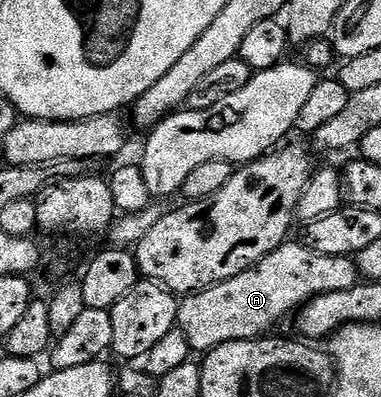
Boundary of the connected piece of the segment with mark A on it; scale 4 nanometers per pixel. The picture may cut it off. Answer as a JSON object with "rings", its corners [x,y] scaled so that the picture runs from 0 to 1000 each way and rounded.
{"rings":[[[766,602],[753,612],[709,632],[690,652],[672,660],[646,683],[614,693],[546,728],[496,738],[472,758],[472,804],[467,824],[488,844],[507,884],[543,884],[572,874],[583,864],[606,859],[656,859],[690,851],[743,798],[756,798],[780,786],[790,773],[843,748],[848,738],[908,733],[940,715],[940,680],[924,647],[879,647],[845,642],[845,632],[824,632],[814,620]]]}

